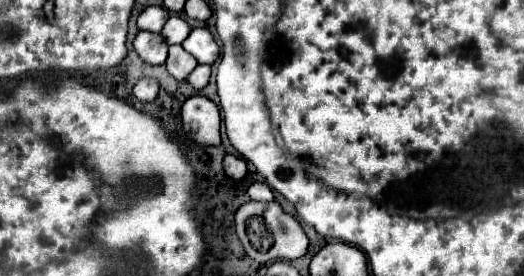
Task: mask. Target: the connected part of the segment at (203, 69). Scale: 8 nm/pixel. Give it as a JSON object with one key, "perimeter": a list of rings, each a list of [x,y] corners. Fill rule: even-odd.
{"perimeter":[[[198,65],[198,67],[190,73],[190,77],[188,77],[188,83],[190,83],[196,91],[204,89],[204,87],[208,85],[208,81],[210,81],[210,65]]]}

